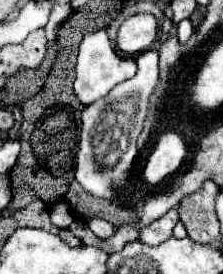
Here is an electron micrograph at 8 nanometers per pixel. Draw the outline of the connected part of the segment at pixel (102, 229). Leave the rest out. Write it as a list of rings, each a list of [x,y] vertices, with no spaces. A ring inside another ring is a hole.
[[[92,218],[92,220],[88,222],[88,226],[90,226],[90,230],[92,230],[98,238],[110,238],[110,236],[116,232],[116,228],[114,228],[110,222],[102,220],[102,218]]]

